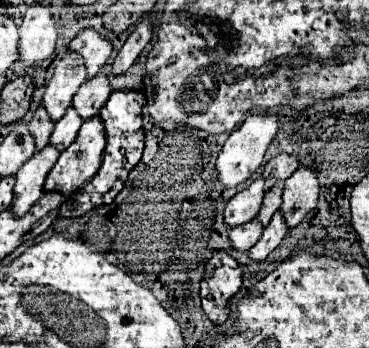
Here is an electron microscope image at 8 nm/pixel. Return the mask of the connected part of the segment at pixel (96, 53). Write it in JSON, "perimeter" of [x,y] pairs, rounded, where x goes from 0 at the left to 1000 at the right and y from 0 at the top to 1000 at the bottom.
{"perimeter":[[[228,80],[190,121],[190,144],[211,149],[228,167],[238,224],[249,224],[293,178],[304,155],[304,121],[266,98],[255,80]]]}

